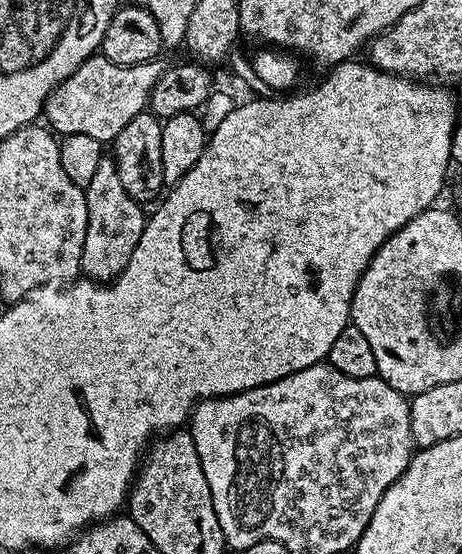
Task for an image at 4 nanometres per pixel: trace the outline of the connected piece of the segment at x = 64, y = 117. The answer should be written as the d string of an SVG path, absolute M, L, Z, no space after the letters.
M93 54L87 57L74 72L56 85L44 103L43 119L53 133L61 137L72 134L87 134L90 138L97 138L103 144L111 143L118 136L119 131L130 122L131 118L147 109L150 94L153 92L154 83L158 82L165 69L161 59L151 60L148 63L136 63L134 66L118 66L110 62L102 54Z

